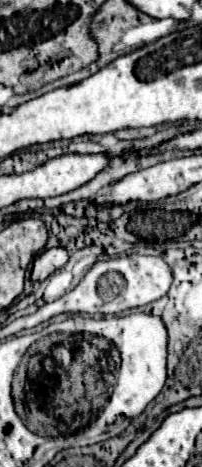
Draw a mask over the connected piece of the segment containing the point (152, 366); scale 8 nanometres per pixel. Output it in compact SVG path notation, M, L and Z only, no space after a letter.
M129 314L129 316L113 316L113 318L69 318L59 324L51 324L45 328L45 332L89 332L95 336L107 338L121 354L121 372L117 378L117 384L113 388L113 394L109 398L109 404L105 410L97 416L95 422L91 422L85 430L79 430L73 434L73 446L89 446L103 440L109 440L117 434L121 434L135 416L139 416L145 406L161 392L167 380L167 330L159 316L151 314Z

